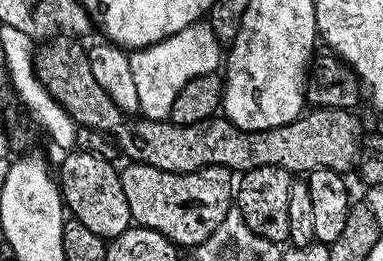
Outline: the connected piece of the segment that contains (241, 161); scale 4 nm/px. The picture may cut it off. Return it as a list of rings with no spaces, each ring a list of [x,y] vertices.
[[[68,37],[42,42],[33,59],[37,80],[65,110],[66,116],[72,122],[74,119],[77,127],[95,129],[112,139],[118,152],[126,155],[129,163],[151,165],[155,169],[180,175],[204,167],[225,167],[234,173],[260,167],[282,167],[290,173],[308,173],[319,169],[349,173],[357,166],[363,130],[352,110],[317,107],[313,111],[306,110],[287,125],[266,131],[244,131],[224,117],[204,119],[195,125],[175,125],[164,119],[133,118],[130,112],[119,109],[119,105],[107,97],[103,85],[95,81],[88,50],[84,46],[81,48],[81,45]]]

